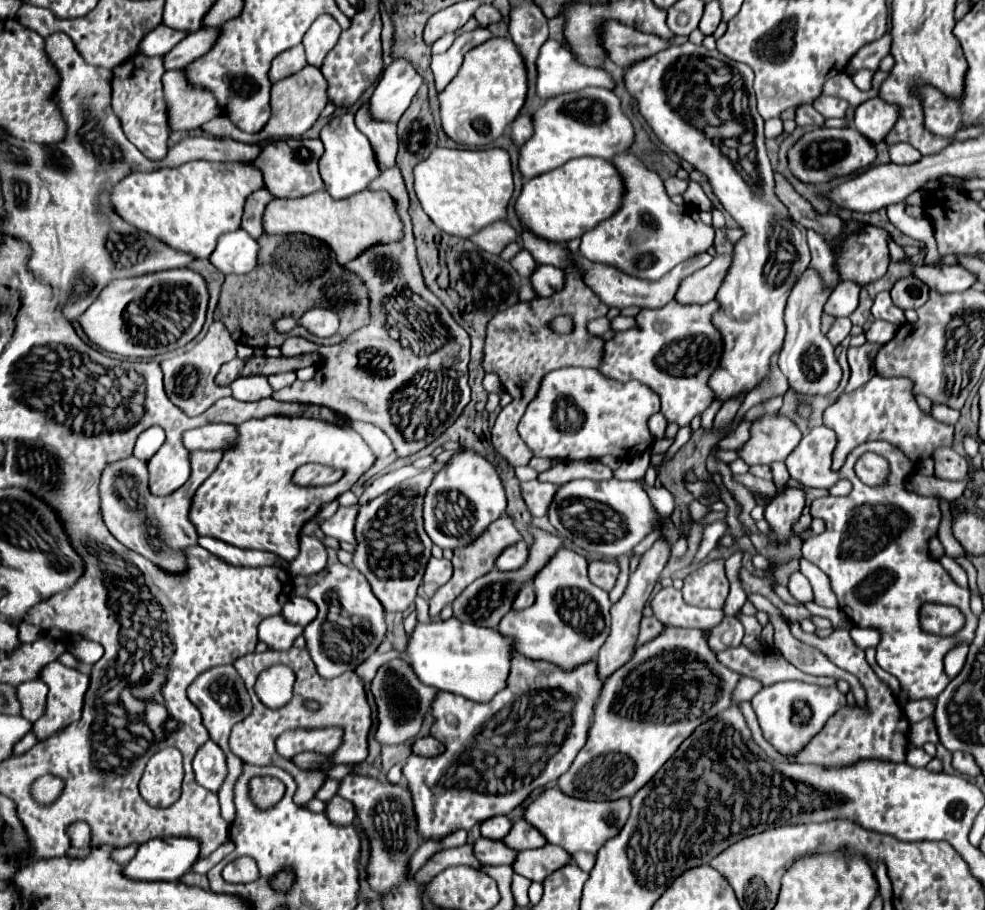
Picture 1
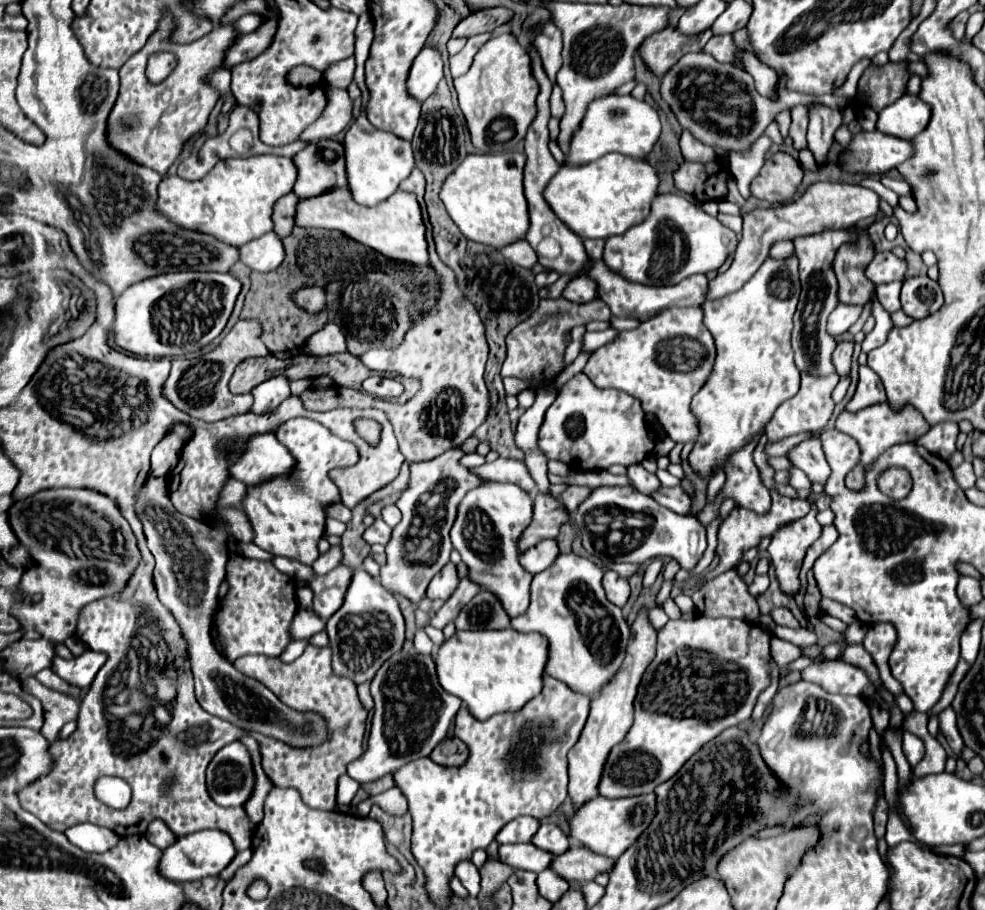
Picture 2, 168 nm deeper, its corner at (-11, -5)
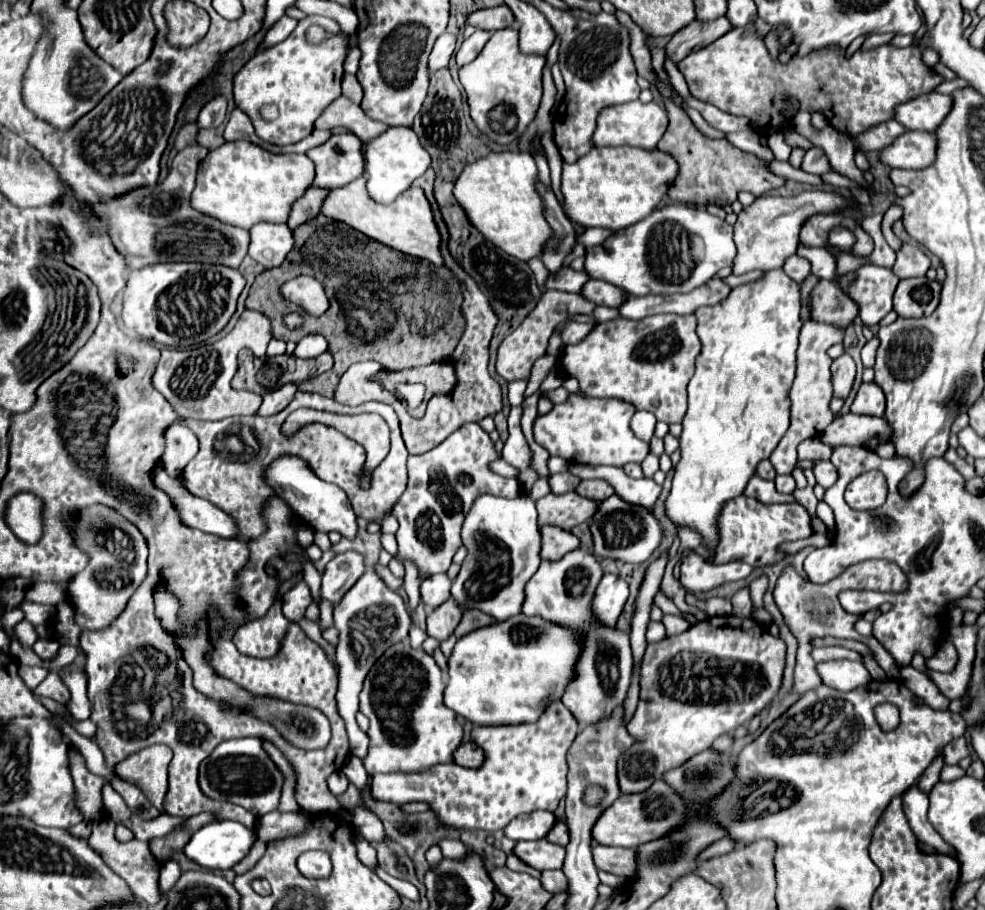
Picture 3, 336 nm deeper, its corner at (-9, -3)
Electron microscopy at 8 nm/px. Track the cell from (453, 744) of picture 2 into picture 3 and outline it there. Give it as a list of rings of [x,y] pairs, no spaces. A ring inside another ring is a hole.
[[[469,742],[469,744],[463,744],[459,750],[455,750],[453,758],[455,758],[455,762],[459,766],[479,768],[483,764],[483,760],[485,760],[485,754],[483,754],[483,750],[475,742]]]

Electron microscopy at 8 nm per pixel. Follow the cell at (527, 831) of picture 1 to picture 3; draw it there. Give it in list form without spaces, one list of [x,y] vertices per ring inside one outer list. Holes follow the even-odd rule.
[[[557,822],[551,832],[547,834],[547,840],[553,842],[553,844],[559,844],[559,846],[567,846],[569,844],[569,830],[567,830],[567,824],[565,822]]]

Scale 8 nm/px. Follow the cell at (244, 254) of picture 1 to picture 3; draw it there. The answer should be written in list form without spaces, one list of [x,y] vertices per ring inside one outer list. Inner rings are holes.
[[[259,222],[251,230],[249,256],[265,268],[277,268],[293,248],[293,230],[287,224]]]

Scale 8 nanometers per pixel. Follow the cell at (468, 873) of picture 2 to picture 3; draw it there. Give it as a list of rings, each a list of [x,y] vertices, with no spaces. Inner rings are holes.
[[[445,838],[439,842],[439,848],[443,852],[445,858],[453,858],[453,860],[459,860],[459,858],[465,858],[467,854],[467,848],[461,840],[451,840],[451,838]]]

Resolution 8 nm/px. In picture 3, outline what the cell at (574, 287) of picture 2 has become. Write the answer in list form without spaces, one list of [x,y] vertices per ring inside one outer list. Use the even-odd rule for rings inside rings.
[[[589,280],[583,286],[581,294],[591,302],[603,304],[609,308],[619,308],[621,302],[625,302],[625,298],[629,296],[625,290],[619,290],[619,286],[613,286],[609,282],[601,282],[601,280]]]

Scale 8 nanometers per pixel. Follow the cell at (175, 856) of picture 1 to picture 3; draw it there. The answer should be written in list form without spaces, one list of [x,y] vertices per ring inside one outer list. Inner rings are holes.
[[[215,820],[197,830],[185,856],[207,870],[227,870],[241,862],[255,844],[255,830],[233,820]]]

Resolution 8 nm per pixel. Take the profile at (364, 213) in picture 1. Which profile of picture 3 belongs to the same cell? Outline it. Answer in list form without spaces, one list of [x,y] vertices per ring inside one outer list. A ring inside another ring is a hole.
[[[361,176],[343,188],[331,190],[321,212],[327,218],[341,220],[341,222],[349,224],[351,228],[363,232],[365,236],[369,236],[369,238],[373,238],[389,248],[395,248],[403,254],[423,258],[423,260],[429,260],[437,266],[443,266],[443,256],[439,252],[441,234],[439,234],[437,224],[433,220],[431,204],[425,198],[421,188],[409,188],[393,204],[379,204],[379,202],[373,202],[369,198],[369,194],[365,190],[365,180]]]

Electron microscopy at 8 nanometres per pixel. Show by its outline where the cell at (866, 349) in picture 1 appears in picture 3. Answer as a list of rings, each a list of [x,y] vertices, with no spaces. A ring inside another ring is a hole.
[[[871,382],[871,384],[861,384],[857,390],[855,402],[851,406],[853,414],[867,414],[867,416],[883,416],[885,412],[885,394],[883,390]]]

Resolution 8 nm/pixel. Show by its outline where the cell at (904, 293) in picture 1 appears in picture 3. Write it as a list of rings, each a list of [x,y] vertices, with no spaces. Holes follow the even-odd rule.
[[[905,278],[893,294],[893,310],[903,318],[929,316],[939,304],[941,284],[929,278]]]

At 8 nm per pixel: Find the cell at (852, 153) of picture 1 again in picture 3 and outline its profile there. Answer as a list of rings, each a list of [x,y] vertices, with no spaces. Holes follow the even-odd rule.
[[[905,132],[893,142],[893,146],[881,150],[881,160],[891,168],[913,168],[921,170],[933,164],[937,152],[935,132]]]

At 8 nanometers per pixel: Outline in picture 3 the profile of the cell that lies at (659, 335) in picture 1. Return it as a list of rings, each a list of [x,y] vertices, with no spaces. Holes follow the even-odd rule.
[[[657,314],[639,322],[617,316],[609,322],[599,322],[595,328],[575,346],[565,346],[559,358],[559,366],[565,376],[577,378],[581,390],[591,398],[617,398],[635,406],[635,410],[651,412],[659,422],[681,422],[687,412],[687,384],[695,372],[695,358],[701,352],[701,342],[695,332],[695,316]]]

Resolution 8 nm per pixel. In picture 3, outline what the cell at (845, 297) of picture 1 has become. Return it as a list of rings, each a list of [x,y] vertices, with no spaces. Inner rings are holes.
[[[805,322],[803,324],[801,336],[799,336],[799,348],[797,348],[795,380],[789,390],[791,426],[769,458],[777,474],[791,474],[797,466],[797,446],[807,438],[821,436],[823,430],[835,418],[833,412],[829,410],[829,402],[833,398],[833,386],[831,386],[831,372],[829,372],[831,358],[827,356],[827,350],[841,340],[843,340],[843,332],[841,332],[841,328],[837,328],[833,324],[821,324],[821,322]]]

